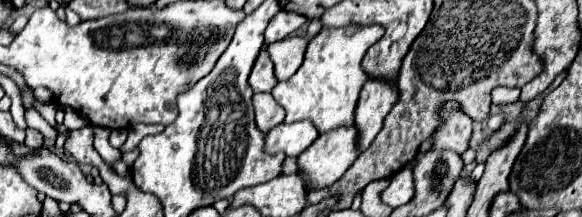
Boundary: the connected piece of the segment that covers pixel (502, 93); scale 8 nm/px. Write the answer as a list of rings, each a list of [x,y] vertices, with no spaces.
[[[495,88],[491,98],[493,98],[495,104],[503,106],[503,104],[511,104],[511,102],[515,102],[515,100],[519,98],[519,94],[521,94],[521,88]]]

